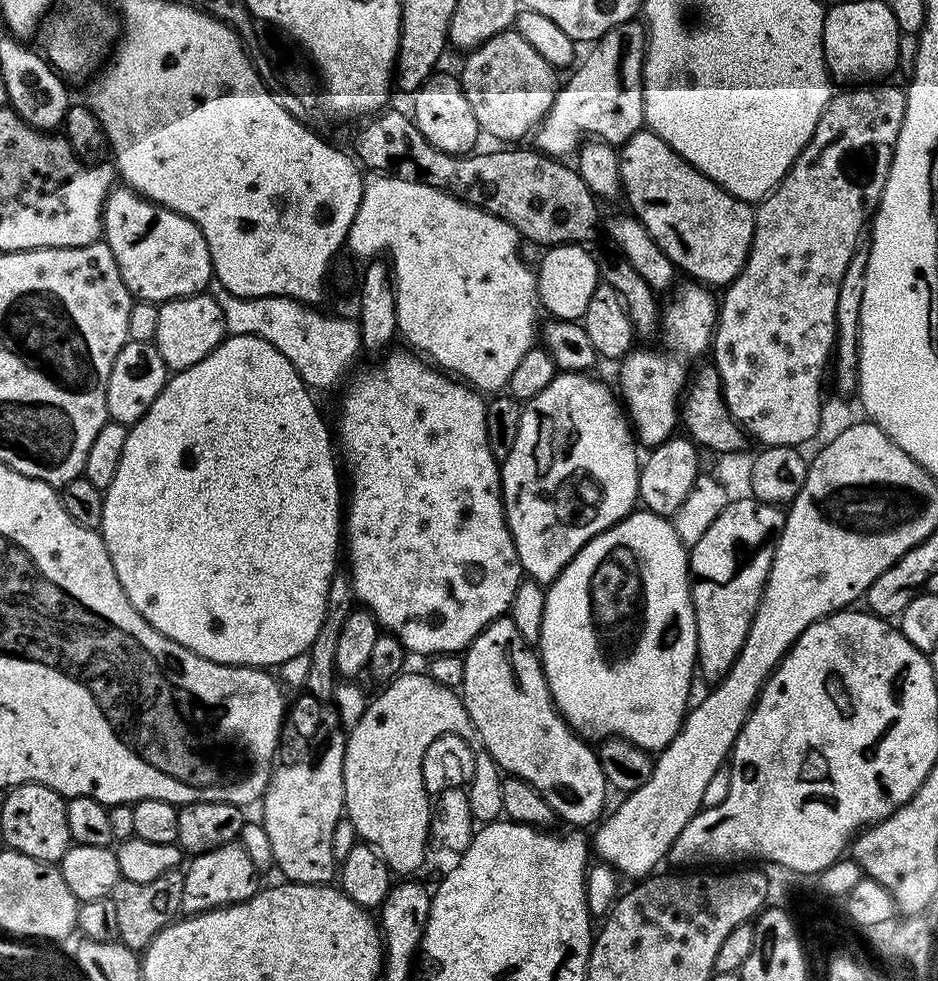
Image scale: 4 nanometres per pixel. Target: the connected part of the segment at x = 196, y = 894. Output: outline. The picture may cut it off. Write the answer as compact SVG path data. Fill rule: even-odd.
M239 842L218 846L218 850L191 857L187 864L183 869L181 913L209 912L215 908L224 908L227 904L240 904L255 896L258 891L257 870Z

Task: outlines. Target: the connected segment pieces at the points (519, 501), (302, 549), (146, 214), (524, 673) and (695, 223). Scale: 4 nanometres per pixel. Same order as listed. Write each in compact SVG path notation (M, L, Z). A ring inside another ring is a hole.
M560 372L552 379L550 386L542 390L533 400L527 401L522 407L522 422L518 426L518 438L514 441L514 450L510 450L508 457L502 462L500 470L500 490L504 498L504 517L508 523L510 534L514 538L514 546L518 550L521 569L531 579L537 580L545 586L552 583L560 571L565 568L574 557L576 552L586 542L593 540L599 532L605 532L613 528L618 521L627 518L628 513L633 511L638 504L640 490L640 466L641 461L636 460L636 448L638 441L634 435L634 429L618 399L617 393L612 392L600 380L595 380L595 375L582 372Z
M229 335L213 352L206 354L206 358L202 358L202 362L175 373L158 394L158 398L154 398L150 410L146 410L146 414L142 414L142 418L137 424L129 427L126 447L122 450L122 462L118 462L118 474L114 474L114 482L110 482L110 486L103 492L102 522L98 531L104 538L104 545L110 554L110 562L114 562L114 574L118 574L118 582L122 582L122 590L126 590L126 598L130 598L134 610L138 610L138 614L142 614L142 618L146 618L150 627L161 632L166 638L178 642L178 646L186 646L186 650L190 650L202 658L210 658L210 662L244 664L247 668L268 670L273 666L286 663L290 658L305 655L311 649L314 638L318 638L318 630L322 630L328 591L332 585L333 576L338 572L336 555L339 552L341 555L342 552L342 492L340 496L340 476L336 473L338 456L334 451L334 436L330 431L329 421L328 424L324 421L324 416L320 413L319 406L312 401L311 395L313 396L313 393L308 385L302 382L298 370L294 370L294 366L290 366L290 362L286 358L282 358L282 354L278 354L278 350L274 350L274 346L270 346L270 342L257 336Z
M116 186L105 196L102 240L110 246L114 262L118 262L118 274L122 274L126 290L136 300L145 300L159 306L165 304L167 300L198 296L214 279L210 246L206 246L206 238L200 227L190 218L172 212L169 208L163 208L161 204L156 204L144 196L139 196L133 188Z
M502 615L486 625L463 653L462 699L478 740L480 736L479 743L490 754L501 773L522 778L522 782L528 782L534 786L534 790L543 792L557 817L572 824L568 826L595 825L601 819L605 811L604 799L610 795L610 789L602 774L597 749L583 736L573 732L571 726L561 718L548 689L540 657L524 641L522 634L518 634L518 626L514 626L511 615Z
M651 130L635 132L619 149L620 180L623 184L623 199L628 200L631 215L639 220L658 242L662 254L670 258L672 267L684 272L685 277L705 286L727 286L740 273L746 258L750 254L750 246L754 238L754 222L756 214L753 205L746 200L739 200L730 195L726 189L720 188L709 176L702 174L694 166L677 154L658 134Z

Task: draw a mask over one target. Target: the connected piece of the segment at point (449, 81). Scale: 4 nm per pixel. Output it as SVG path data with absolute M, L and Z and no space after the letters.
M433 74L421 88L415 89L416 101L410 109L410 116L418 130L426 138L426 142L448 155L463 156L471 153L476 143L482 139L480 123L474 118L474 110L470 102L466 102L466 94L462 90L459 79L455 75L440 76Z

